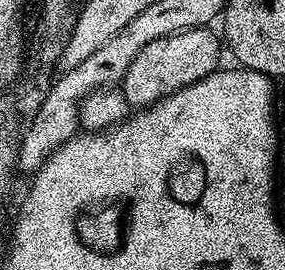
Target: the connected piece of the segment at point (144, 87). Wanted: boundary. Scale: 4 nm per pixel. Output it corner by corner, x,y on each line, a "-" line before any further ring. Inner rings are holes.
196,27
180,31
167,37
159,37
149,45
143,45
131,65
127,65
127,73
120,81
119,89
125,95
130,108
140,109
158,103
163,97
207,77
218,70
223,55
223,43
213,29
-
218,39
218,40
217,40

